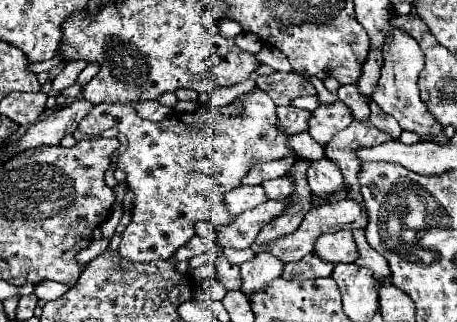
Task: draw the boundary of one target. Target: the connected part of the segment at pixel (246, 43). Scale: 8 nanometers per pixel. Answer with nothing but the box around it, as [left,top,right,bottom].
[234,33,262,53]

